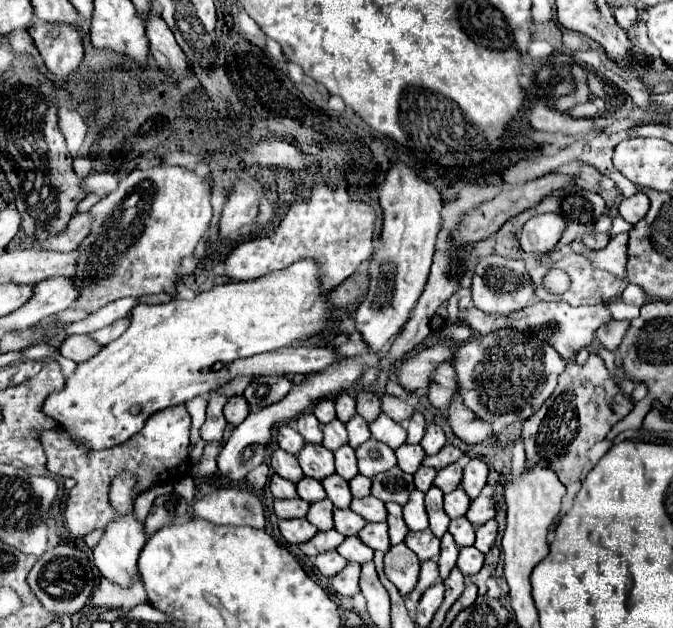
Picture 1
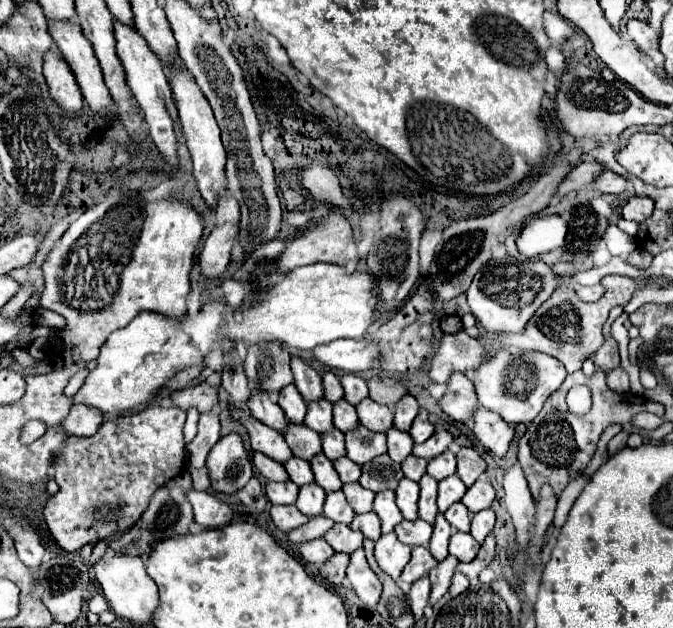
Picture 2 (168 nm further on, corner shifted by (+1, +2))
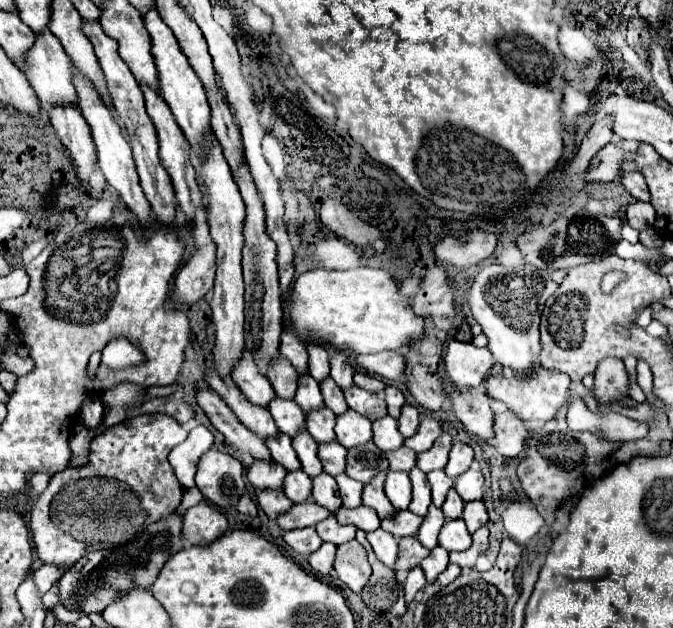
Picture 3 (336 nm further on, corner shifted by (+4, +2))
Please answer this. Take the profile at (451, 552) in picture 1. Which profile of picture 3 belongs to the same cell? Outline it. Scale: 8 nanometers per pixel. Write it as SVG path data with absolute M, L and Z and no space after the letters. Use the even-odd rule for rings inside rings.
M430 506L428 516L424 518L424 524L420 526L420 532L418 532L418 540L424 548L432 550L438 546L438 534L440 534L444 522L446 522L446 518L444 518L442 510L436 506Z

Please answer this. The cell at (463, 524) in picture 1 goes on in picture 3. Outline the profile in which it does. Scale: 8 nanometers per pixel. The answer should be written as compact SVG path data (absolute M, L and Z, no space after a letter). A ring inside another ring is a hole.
M452 488L452 490L448 492L446 502L442 504L442 512L444 512L444 516L446 516L448 520L458 520L458 518L462 516L462 510L464 510L464 502L460 500L458 492Z

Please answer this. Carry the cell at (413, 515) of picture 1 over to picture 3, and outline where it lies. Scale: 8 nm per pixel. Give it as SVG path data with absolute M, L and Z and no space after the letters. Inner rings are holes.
M388 472L384 492L396 510L408 510L412 500L412 484L404 472Z

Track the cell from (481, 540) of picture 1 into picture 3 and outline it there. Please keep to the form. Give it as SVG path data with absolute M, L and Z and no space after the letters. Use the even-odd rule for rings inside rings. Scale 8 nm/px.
M468 502L468 504L464 506L462 520L466 522L470 534L474 534L478 528L486 526L490 518L488 518L488 512L486 512L486 508L484 508L484 502Z

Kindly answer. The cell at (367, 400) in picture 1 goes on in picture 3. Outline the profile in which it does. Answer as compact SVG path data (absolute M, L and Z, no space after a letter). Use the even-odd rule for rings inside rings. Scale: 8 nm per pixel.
M336 352L330 356L330 378L338 384L338 388L346 390L346 388L352 388L354 386L354 368L352 368L352 360L350 360L350 354L348 352Z

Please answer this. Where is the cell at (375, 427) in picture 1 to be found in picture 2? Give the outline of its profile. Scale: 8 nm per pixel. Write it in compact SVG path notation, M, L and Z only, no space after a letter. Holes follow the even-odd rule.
M371 398L361 400L357 406L359 422L375 432L387 432L387 428L393 426L393 410L383 404L375 404Z

